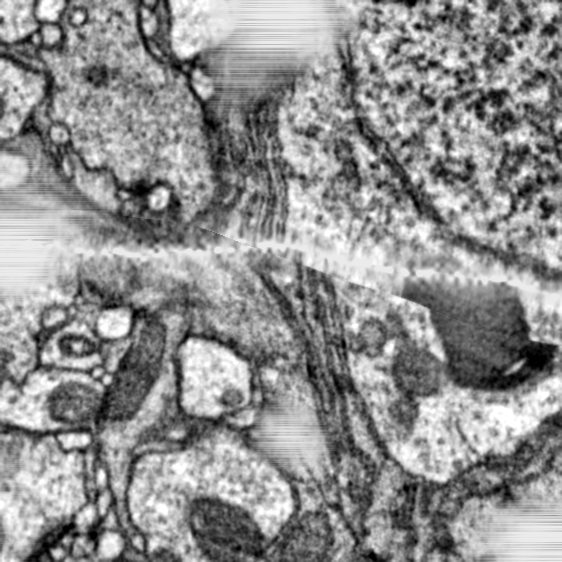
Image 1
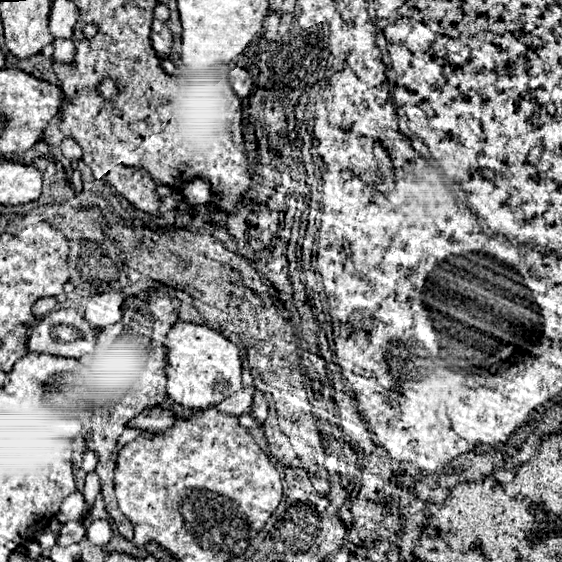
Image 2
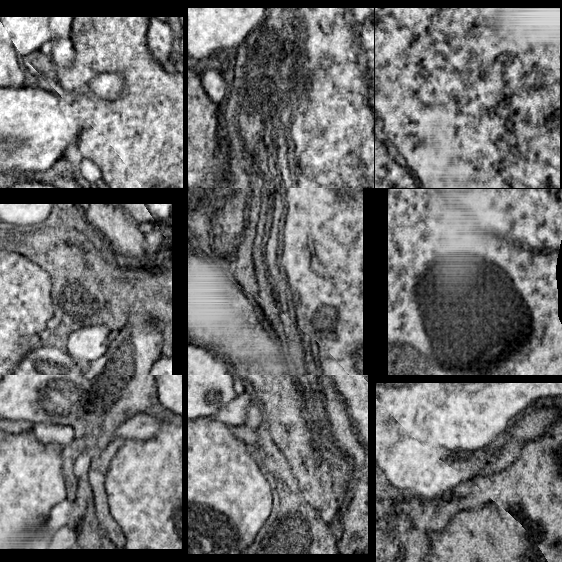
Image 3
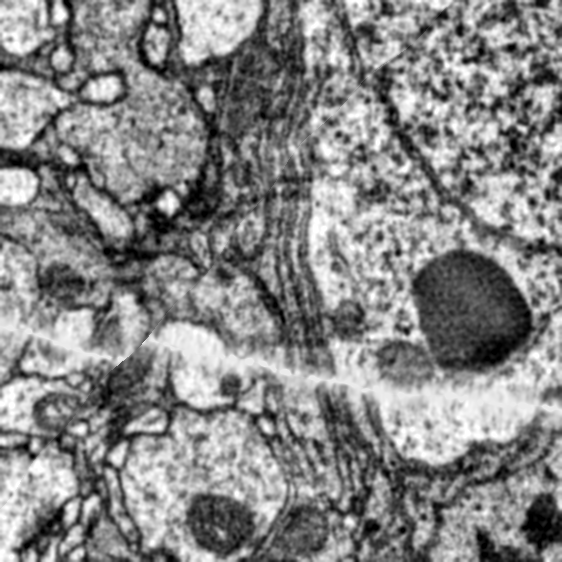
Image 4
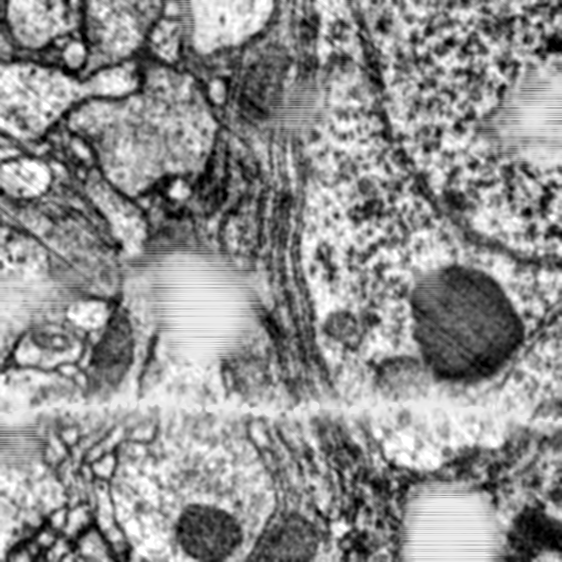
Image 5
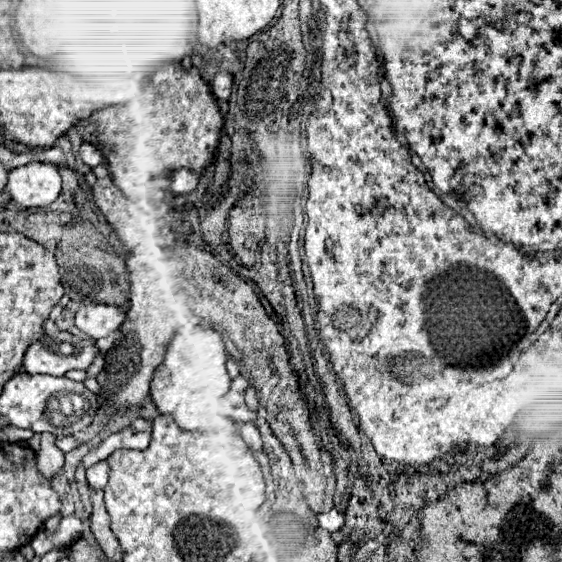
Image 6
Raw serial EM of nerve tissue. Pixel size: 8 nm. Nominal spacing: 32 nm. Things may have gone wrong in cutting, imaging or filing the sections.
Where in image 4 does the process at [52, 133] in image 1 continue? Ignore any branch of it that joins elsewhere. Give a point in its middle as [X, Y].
[66, 154]

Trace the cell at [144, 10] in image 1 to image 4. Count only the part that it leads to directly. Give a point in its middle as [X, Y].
[155, 42]

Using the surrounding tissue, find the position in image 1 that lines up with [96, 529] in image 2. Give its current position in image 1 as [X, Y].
[107, 542]

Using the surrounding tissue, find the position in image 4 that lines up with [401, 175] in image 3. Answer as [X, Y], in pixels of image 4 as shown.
[414, 166]

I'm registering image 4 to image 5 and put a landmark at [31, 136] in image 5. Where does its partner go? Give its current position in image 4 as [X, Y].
[19, 144]

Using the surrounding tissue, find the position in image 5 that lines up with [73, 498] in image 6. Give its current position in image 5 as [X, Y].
[78, 491]

